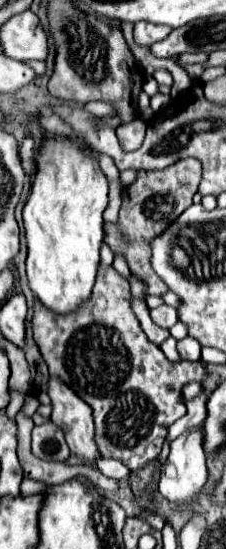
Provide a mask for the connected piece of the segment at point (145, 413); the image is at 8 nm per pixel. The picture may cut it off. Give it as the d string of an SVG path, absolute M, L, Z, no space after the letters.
M98 265L98 277L90 301L86 301L86 305L82 305L78 313L54 315L48 313L48 309L42 309L42 303L34 299L32 331L42 359L50 369L50 375L66 381L66 385L72 387L94 409L94 439L100 455L122 461L130 471L138 471L150 461L156 461L160 447L168 435L168 427L176 419L186 415L186 407L182 405L184 383L202 383L206 379L206 369L202 367L202 363L170 363L162 349L148 341L130 305L130 283L112 265Z

